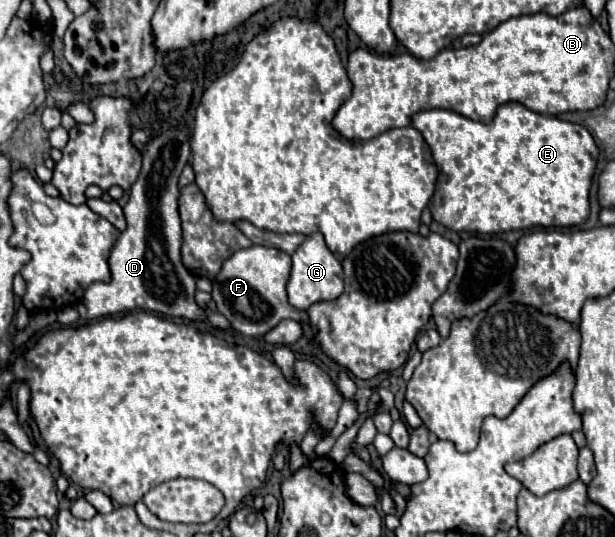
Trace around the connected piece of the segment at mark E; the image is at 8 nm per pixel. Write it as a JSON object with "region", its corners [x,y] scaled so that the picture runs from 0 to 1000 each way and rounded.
{"region":[[[821,192],[798,229],[779,229],[727,203],[694,203],[672,218],[672,236],[688,248],[714,315],[707,359],[698,374],[711,415],[737,430],[821,434],[867,419],[928,423],[958,404],[958,356],[974,277],[948,233],[870,210],[847,192]]]}

